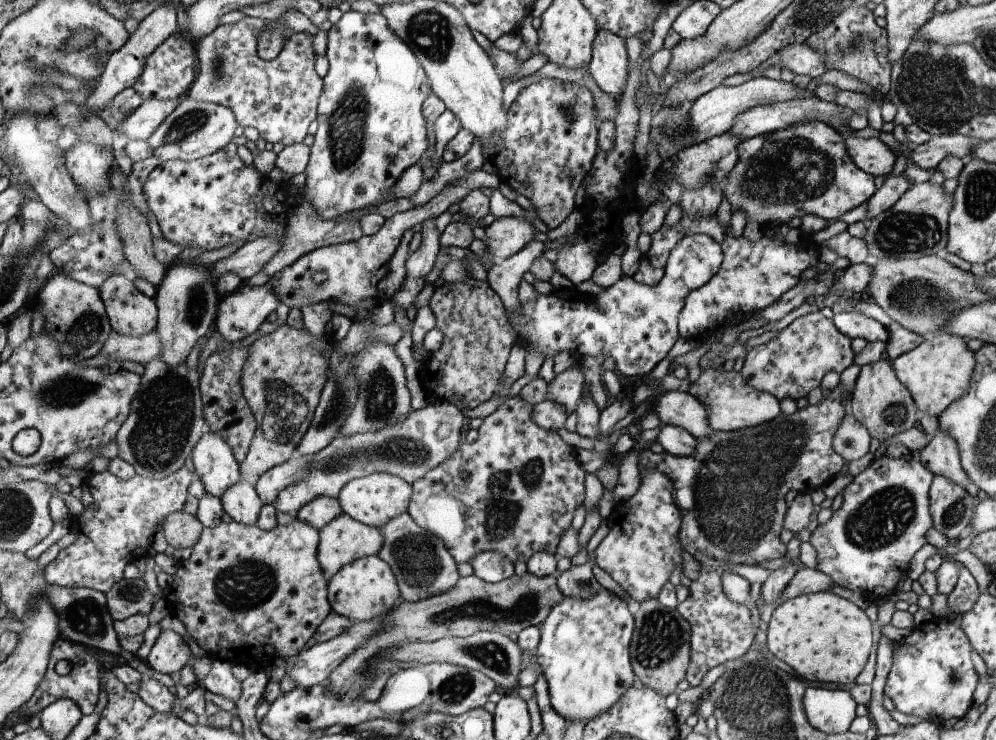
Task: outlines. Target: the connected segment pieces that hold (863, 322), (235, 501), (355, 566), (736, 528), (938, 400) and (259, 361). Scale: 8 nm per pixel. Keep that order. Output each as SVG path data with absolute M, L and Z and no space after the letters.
M856 310L834 314L833 322L842 334L851 339L860 337L868 341L887 342L890 336L890 332L881 322L872 316L864 316L864 312L856 312Z
M245 480L236 482L221 496L223 509L233 521L254 526L263 503L256 489Z
M378 555L359 558L334 574L327 584L327 596L331 602L331 610L350 618L354 623L382 617L401 600L390 565L385 560L380 560Z
M839 383L834 390L830 390L830 392L822 398L820 404L808 405L806 408L797 409L792 415L787 416L784 413L780 413L780 416L776 416L774 420L770 420L770 422L766 424L760 424L760 426L746 428L746 430L713 432L710 438L698 440L696 452L694 452L692 456L677 457L666 451L663 454L657 454L652 452L650 448L646 448L639 453L638 465L640 469L652 470L652 468L656 468L658 472L662 472L664 476L668 476L668 478L672 480L672 484L675 486L672 491L672 496L674 496L676 500L675 503L679 507L680 514L684 516L683 531L680 532L680 542L684 542L682 548L684 548L686 552L689 552L694 557L694 560L698 560L700 566L702 566L702 572L700 572L699 578L692 581L689 586L689 594L686 600L680 602L675 608L680 612L680 616L683 616L691 624L692 660L691 667L688 668L687 674L687 680L690 686L700 685L702 678L704 678L708 670L712 670L714 666L718 667L718 664L726 663L729 660L736 660L736 658L740 658L740 656L746 654L746 652L750 650L752 638L754 638L754 634L756 634L756 626L754 626L754 630L748 630L748 628L750 628L750 616L746 614L746 616L744 616L744 622L742 622L742 614L736 614L736 602L728 600L728 597L724 594L722 574L724 574L724 572L731 572L730 565L732 565L726 564L724 560L730 560L734 563L746 562L748 564L757 565L762 562L772 561L776 558L782 558L785 554L788 554L787 544L784 544L780 540L780 531L783 529L784 517L787 511L784 497L790 490L796 490L798 493L810 495L814 490L824 487L832 478L839 475L845 462L840 454L836 454L833 448L833 438L834 434L836 434L836 430L838 430L838 426L840 426L840 422L842 422L842 418L844 418L844 414L846 414L846 410L844 409L846 408L846 398L848 398L848 392L846 392L846 388Z
M940 331L926 338L914 350L890 362L898 380L910 391L921 415L932 414L938 417L968 390L976 366L976 354L968 348L968 343L966 338Z
M284 322L274 332L262 335L250 344L246 364L243 364L240 384L244 398L256 417L257 429L252 437L246 458L240 463L242 476L246 479L247 475L250 477L264 475L264 472L286 462L296 450L296 446L299 446L300 440L303 440L307 434L310 420L313 420L315 416L314 408L318 404L320 392L323 392L322 386L326 382L324 374L328 368L328 360L324 350L327 350L330 344L324 335L322 334L322 338L314 338L312 334L306 332L306 328L296 330Z

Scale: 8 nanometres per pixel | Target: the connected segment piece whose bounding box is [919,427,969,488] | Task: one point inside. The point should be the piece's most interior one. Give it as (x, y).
(941, 456)

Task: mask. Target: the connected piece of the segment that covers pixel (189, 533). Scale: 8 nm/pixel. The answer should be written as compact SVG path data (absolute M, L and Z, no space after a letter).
M176 511L167 516L164 522L164 536L175 548L194 546L202 534L202 525L197 515Z

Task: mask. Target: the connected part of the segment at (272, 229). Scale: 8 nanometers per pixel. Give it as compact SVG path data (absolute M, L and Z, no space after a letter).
M228 143L224 148L220 148L214 152L214 154L203 156L198 159L190 159L190 160L169 160L166 162L161 162L158 166L154 167L151 175L148 175L148 180L144 182L144 184L140 187L141 195L146 199L148 204L148 208L152 210L152 214L156 216L160 230L167 240L172 242L173 244L178 244L181 248L193 247L198 248L198 250L218 250L220 248L232 245L234 243L243 245L247 242L252 242L257 238L272 238L272 236L276 235L276 238L282 239L283 235L286 231L286 220L289 218L289 214L292 214L292 210L294 208L298 208L298 204L304 200L304 202L309 202L309 197L306 196L305 190L302 188L296 187L291 179L287 180L287 184L285 183L275 183L273 182L268 175L260 174L260 190L258 192L258 174L259 172L256 170L254 164L247 165L236 152L237 145L234 143Z

